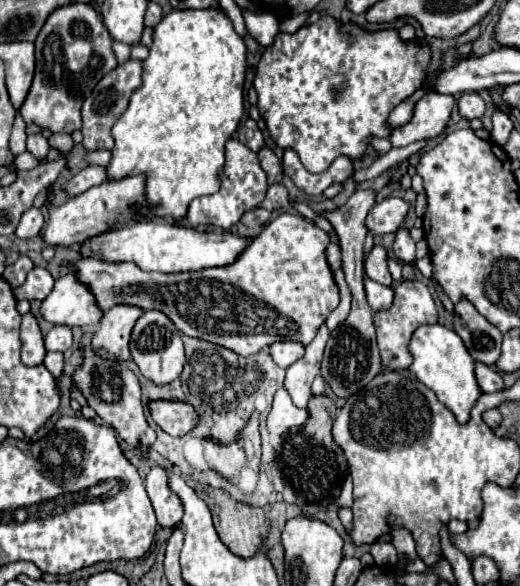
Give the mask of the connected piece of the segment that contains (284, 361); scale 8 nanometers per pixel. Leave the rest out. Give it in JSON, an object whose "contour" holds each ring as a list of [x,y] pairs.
{"contour":[[[283,341],[283,343],[273,343],[271,345],[271,357],[283,369],[293,365],[297,359],[301,359],[303,353],[305,353],[305,345],[303,343]]]}

